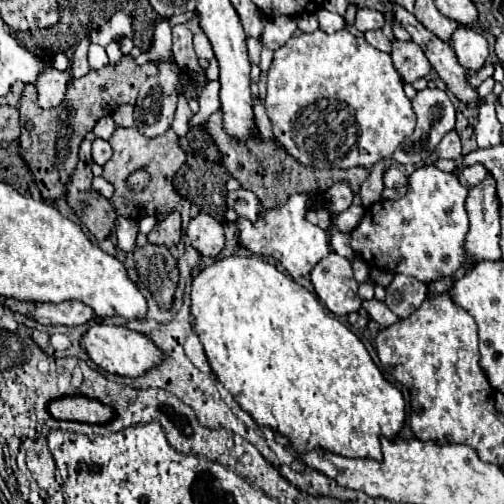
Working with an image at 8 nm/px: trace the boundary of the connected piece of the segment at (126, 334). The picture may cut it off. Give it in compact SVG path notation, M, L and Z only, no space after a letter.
M95 323L89 327L89 331L81 337L81 347L89 355L89 359L99 365L103 371L121 375L121 377L139 377L139 373L145 373L159 361L159 349L141 333L135 333L121 325L109 325L109 323Z

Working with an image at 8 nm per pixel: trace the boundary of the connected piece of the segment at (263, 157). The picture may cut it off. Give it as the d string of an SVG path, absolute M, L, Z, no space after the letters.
M215 111L207 123L203 125L205 131L211 135L215 145L221 151L223 157L223 167L231 177L235 177L243 189L255 193L263 207L275 207L287 201L291 193L303 193L303 191L315 191L323 193L327 191L337 179L347 179L349 171L339 171L339 169L315 169L309 165L299 163L295 157L291 157L275 139L265 139L259 135L255 127L255 135L247 141L241 141L237 137L231 137L225 133L223 127L223 111Z

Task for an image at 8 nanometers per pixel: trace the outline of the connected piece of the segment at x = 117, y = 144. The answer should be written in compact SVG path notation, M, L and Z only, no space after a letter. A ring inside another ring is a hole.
M117 127L113 137L109 139L109 145L113 147L113 157L103 165L103 177L109 183L113 183L113 187L115 187L115 197L111 199L111 205L119 213L133 217L135 221L139 221L147 215L155 215L155 217L169 215L175 209L175 205L181 201L181 195L177 193L173 181L175 181L177 171L185 165L185 153L179 147L175 131L169 129L167 133L163 133L159 137L147 139L135 127ZM139 169L147 171L149 185L137 193L129 187L127 179L129 179L129 175L133 175Z

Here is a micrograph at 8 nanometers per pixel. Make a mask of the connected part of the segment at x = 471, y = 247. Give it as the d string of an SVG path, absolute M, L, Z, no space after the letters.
M487 175L479 185L471 187L469 193L467 193L467 199L465 199L465 209L469 213L469 233L465 237L465 253L467 253L467 259L465 263L453 273L453 275L447 275L439 281L435 281L433 285L429 285L429 291L435 291L435 293L443 293L447 289L451 289L451 285L461 279L473 265L481 263L481 261L501 261L501 245L499 245L499 207L497 207L497 197L495 197L495 181L491 175Z

